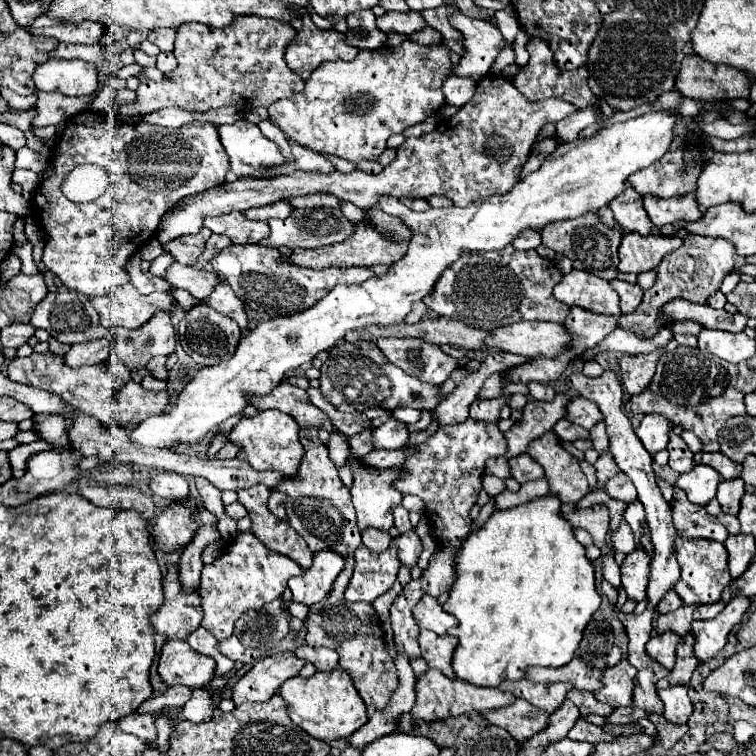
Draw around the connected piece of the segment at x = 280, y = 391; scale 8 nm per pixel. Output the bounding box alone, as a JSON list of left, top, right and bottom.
[256,381,334,433]

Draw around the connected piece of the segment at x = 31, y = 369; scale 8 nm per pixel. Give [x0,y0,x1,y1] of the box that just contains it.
[8,353,170,427]

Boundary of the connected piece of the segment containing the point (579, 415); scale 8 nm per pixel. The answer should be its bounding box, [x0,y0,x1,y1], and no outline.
[566,397,602,429]

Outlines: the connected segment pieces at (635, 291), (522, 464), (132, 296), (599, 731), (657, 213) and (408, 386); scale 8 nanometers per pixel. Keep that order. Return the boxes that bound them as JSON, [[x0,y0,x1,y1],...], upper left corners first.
[[610,279,642,315],[508,453,544,483],[92,283,174,329],[568,717,614,745],[644,193,702,229],[320,341,446,411]]

